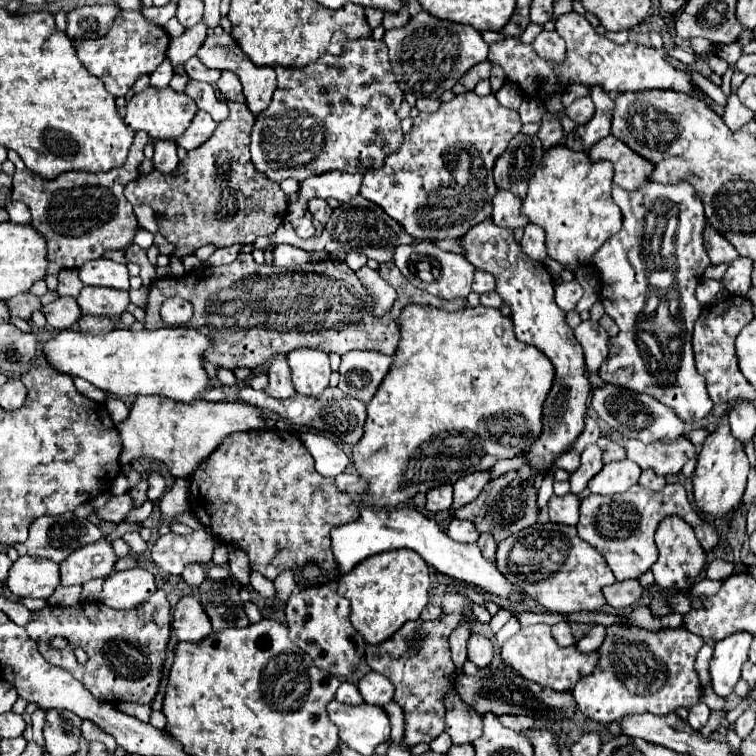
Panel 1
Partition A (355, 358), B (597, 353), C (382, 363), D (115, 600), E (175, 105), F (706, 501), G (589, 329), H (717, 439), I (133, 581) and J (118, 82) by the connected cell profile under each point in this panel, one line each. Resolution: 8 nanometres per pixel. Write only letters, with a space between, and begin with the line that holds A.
A C
B G
D I
E
F H
J

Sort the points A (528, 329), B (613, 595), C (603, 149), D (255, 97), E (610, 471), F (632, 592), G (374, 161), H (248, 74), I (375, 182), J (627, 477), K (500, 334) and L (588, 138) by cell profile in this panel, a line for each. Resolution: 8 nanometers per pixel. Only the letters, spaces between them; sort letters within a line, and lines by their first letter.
A
B F
C
D H
E J
G
I
K
L

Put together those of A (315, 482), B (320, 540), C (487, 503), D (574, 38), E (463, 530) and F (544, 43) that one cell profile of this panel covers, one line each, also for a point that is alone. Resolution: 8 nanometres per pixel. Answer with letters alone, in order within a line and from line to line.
A B
C
D
E
F

